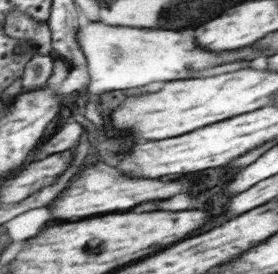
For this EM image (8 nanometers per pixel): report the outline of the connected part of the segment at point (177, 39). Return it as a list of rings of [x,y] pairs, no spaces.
[[[100,20],[79,27],[76,39],[88,61],[87,69],[90,79],[92,79],[90,93],[130,89],[130,87],[140,87],[140,85],[146,85],[152,81],[186,79],[188,67],[194,67],[196,71],[200,71],[206,67],[216,67],[216,65],[244,61],[244,59],[250,61],[250,59],[260,57],[258,51],[252,51],[252,49],[216,55],[216,53],[202,51],[200,47],[196,47],[192,37],[184,37],[174,31],[120,27],[120,25],[102,23]]]

